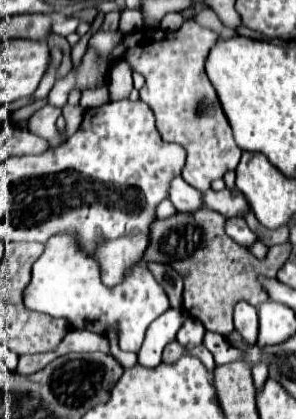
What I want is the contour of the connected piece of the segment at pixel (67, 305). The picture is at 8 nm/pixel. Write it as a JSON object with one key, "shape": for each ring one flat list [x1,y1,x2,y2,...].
{"shape":[[55,236,45,244,45,252,33,264,33,278,23,294,29,310,63,318,69,324,89,328,107,336,109,330,117,332,117,344,125,352,139,352,145,332,155,318,169,310,169,300,161,284,153,278,145,264,133,266,125,272,123,282,105,286,101,282,101,266,91,252,85,252,77,236]]}

